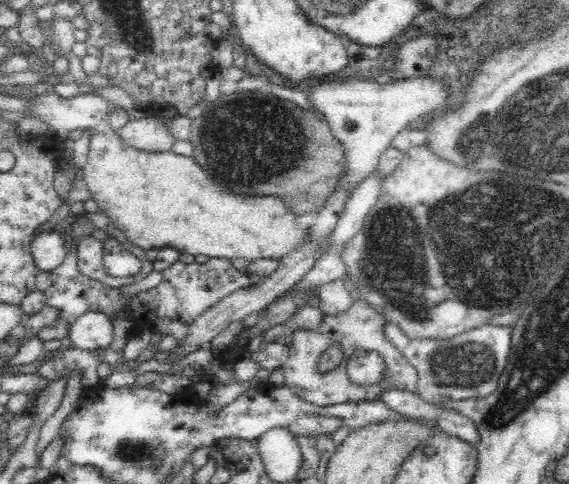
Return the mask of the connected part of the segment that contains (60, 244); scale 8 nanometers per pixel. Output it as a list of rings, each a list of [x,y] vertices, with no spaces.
[[[57,229],[35,234],[30,247],[32,259],[40,272],[51,271],[63,264],[68,252],[65,237]]]

